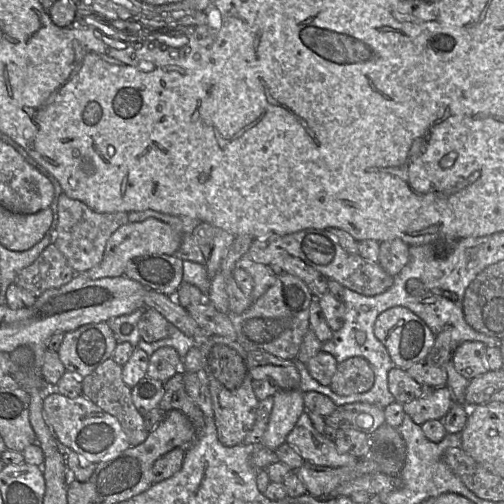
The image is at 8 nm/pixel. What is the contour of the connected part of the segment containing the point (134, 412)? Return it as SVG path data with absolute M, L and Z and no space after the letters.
M113 357L105 360L92 373L82 378L81 382L82 394L118 419L131 446L139 445L146 440L149 431L145 427L144 416L135 407L131 388L122 379L122 366L116 363Z

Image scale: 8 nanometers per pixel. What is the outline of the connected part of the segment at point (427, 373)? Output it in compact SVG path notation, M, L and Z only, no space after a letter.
M446 326L436 335L435 343L426 358L411 366L407 370L408 374L429 389L447 386L446 367L456 348L451 339L450 326Z

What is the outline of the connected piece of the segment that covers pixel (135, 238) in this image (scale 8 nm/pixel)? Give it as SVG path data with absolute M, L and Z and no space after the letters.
M156 218L129 222L109 237L101 262L83 274L91 279L123 276L128 262L133 258L149 254L174 255L181 245L182 235L171 225Z

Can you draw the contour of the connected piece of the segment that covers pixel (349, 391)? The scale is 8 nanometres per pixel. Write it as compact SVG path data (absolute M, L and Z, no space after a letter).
M356 356L338 363L330 387L340 396L349 396L370 391L374 382L375 373L369 361Z

